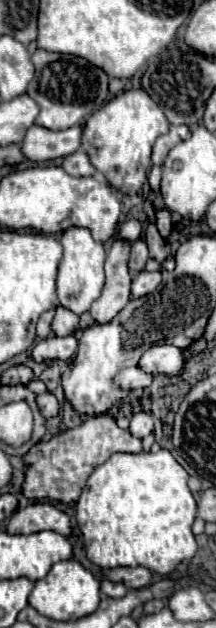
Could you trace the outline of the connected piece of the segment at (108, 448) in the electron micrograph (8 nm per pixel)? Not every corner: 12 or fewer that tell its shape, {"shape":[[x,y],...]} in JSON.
{"shape":[[112,416],[38,442],[22,490],[72,504],[92,470],[142,444]]}

